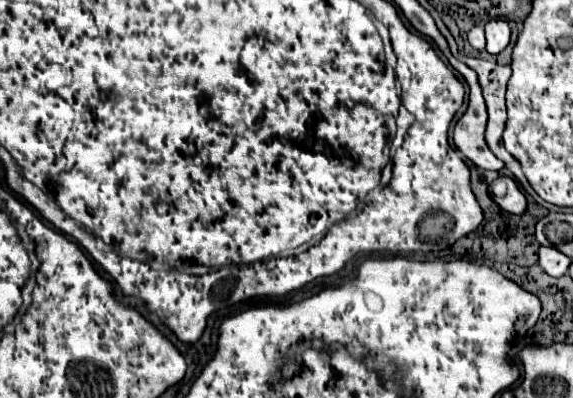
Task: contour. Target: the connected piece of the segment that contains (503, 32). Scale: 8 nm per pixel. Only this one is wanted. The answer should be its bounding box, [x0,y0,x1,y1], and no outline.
[485,20,509,54]

